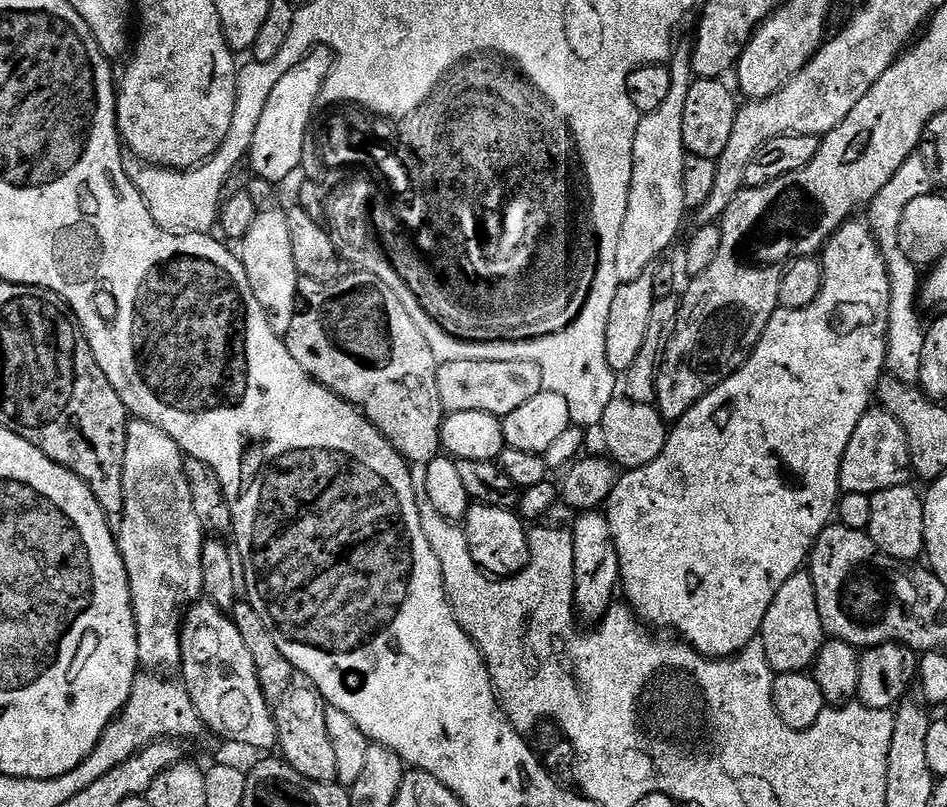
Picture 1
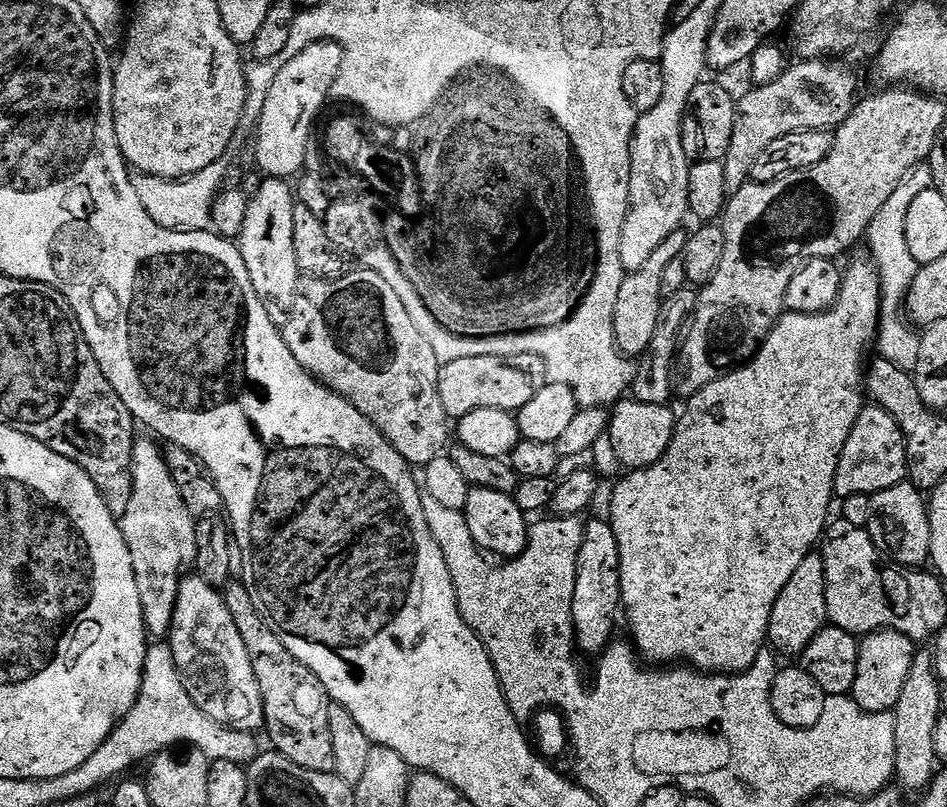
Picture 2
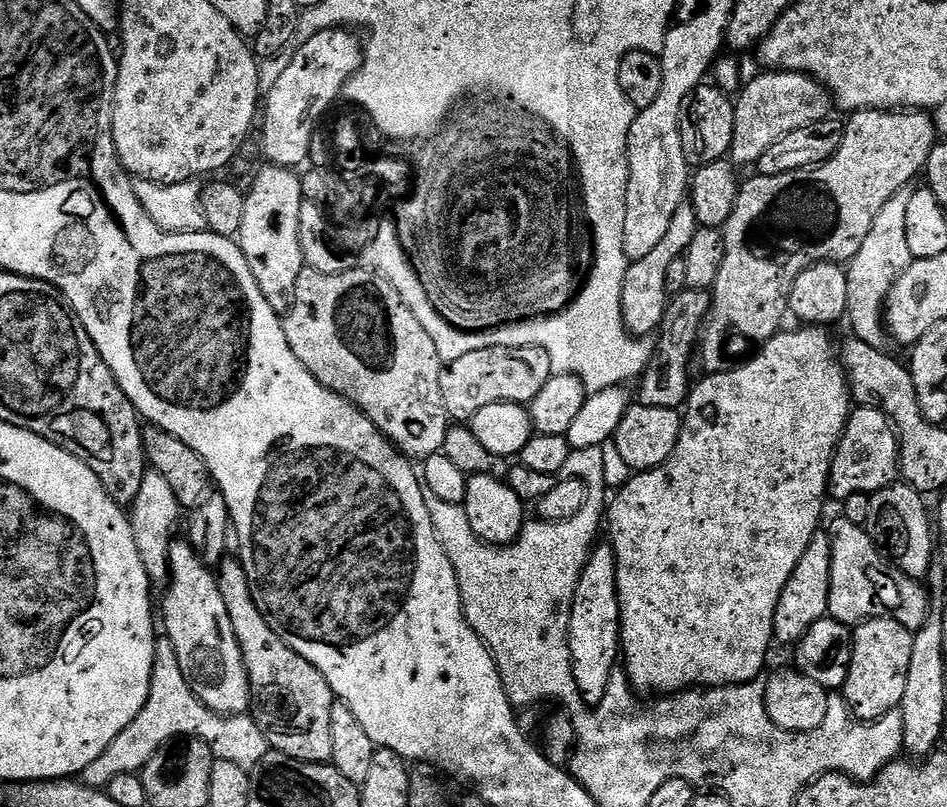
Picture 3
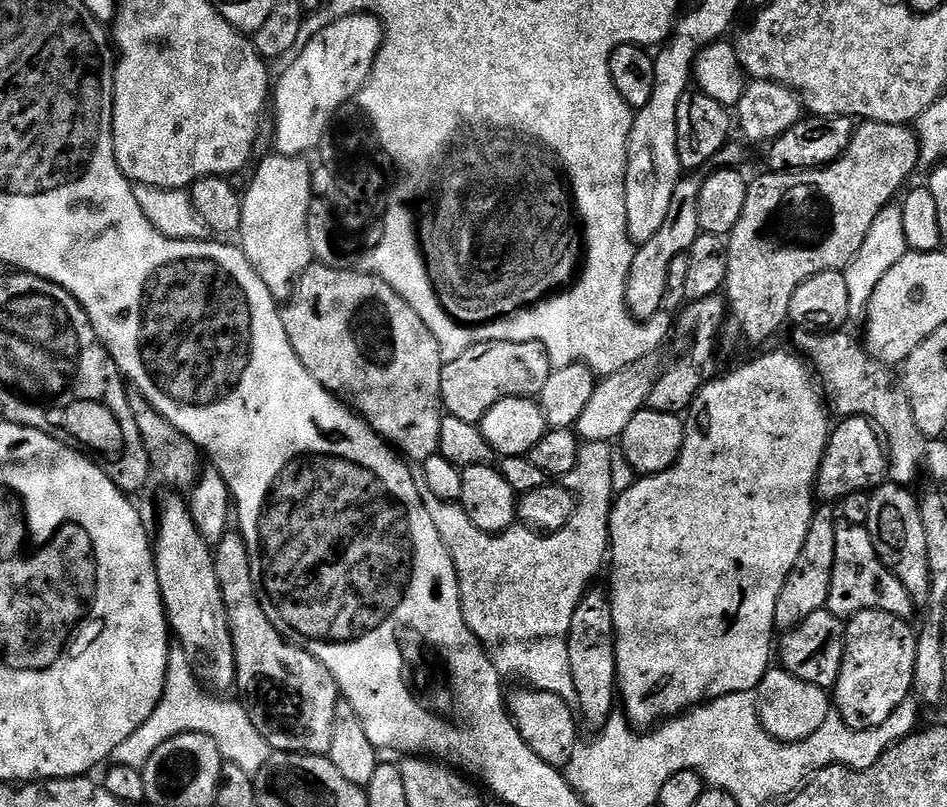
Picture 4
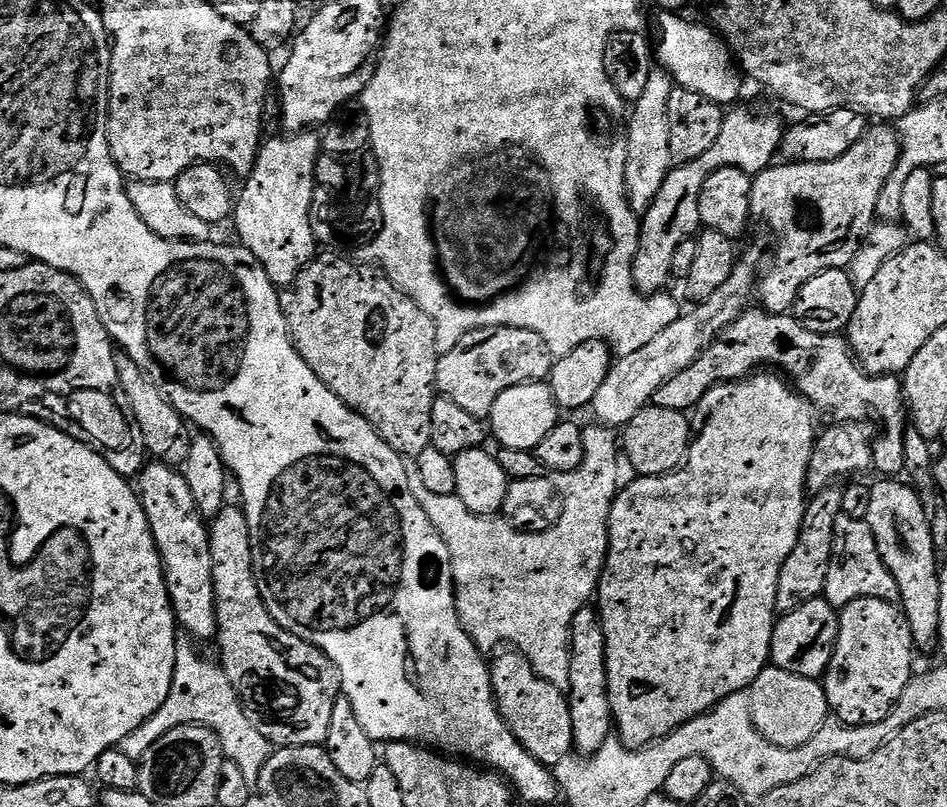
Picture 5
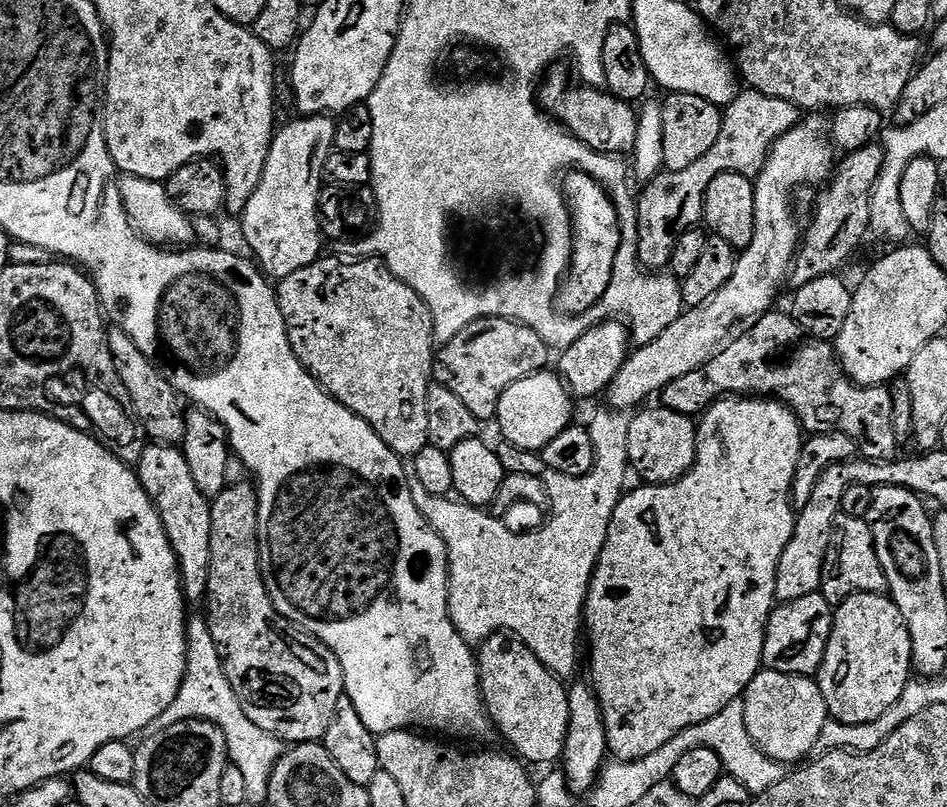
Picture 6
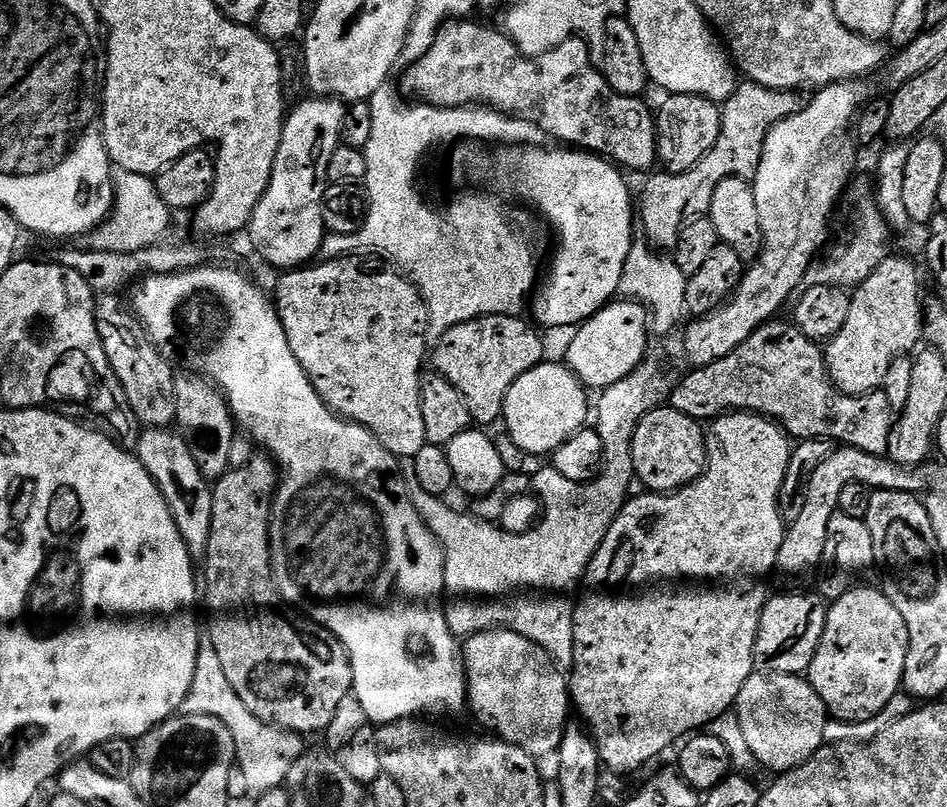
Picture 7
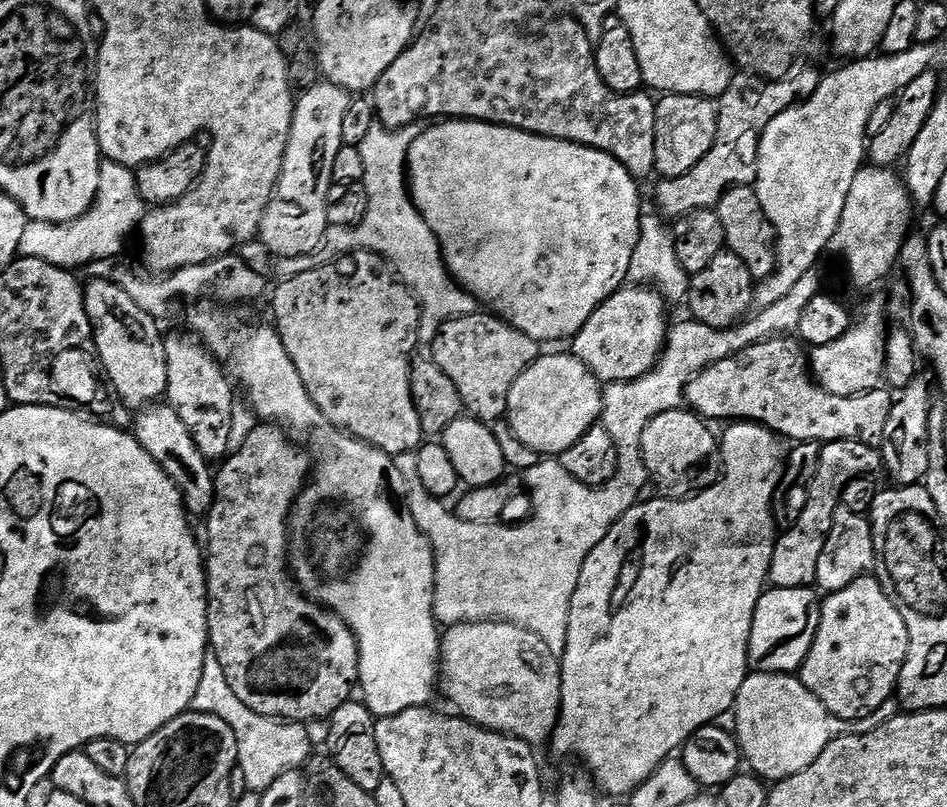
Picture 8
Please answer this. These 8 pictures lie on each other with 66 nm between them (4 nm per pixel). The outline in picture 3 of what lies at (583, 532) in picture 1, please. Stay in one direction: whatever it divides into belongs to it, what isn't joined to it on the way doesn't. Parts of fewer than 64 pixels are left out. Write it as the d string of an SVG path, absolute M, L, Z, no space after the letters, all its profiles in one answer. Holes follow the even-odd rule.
M600 542L587 553L583 561L578 586L570 606L568 623L568 649L574 682L585 704L595 706L606 698L610 678L617 671L621 659L620 650L620 603L616 585L616 555L611 543Z

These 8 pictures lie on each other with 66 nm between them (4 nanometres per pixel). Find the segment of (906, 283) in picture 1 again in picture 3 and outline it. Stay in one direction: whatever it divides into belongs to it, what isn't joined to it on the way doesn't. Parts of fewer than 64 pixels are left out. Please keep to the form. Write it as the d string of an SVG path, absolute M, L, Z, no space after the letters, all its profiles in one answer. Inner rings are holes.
M895 196L882 206L878 218L874 218L874 226L870 226L870 234L866 234L866 242L862 242L862 250L847 265L848 273L848 314L847 323L852 323L851 335L855 339L866 342L875 348L884 348L890 337L882 319L888 295L898 282L898 278L912 264L910 246L906 242L906 206L907 199Z

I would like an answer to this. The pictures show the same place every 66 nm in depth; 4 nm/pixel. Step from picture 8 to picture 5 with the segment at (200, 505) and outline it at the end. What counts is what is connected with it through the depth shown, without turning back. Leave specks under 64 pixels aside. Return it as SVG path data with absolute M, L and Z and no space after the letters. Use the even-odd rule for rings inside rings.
M145 463L144 471L138 477L138 495L154 534L160 561L164 564L164 577L177 625L193 641L211 641L216 634L216 599L206 517L198 510L184 475L170 464Z

